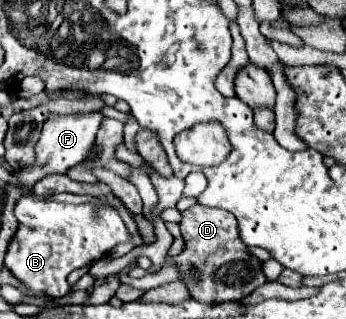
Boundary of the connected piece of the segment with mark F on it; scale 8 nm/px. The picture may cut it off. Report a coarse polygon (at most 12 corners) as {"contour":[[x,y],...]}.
{"contour":[[49,116],[35,146],[37,164],[17,176],[39,178],[83,162],[105,116]]}

